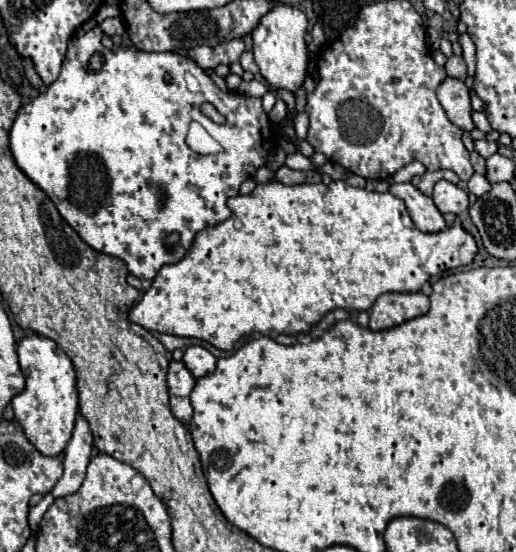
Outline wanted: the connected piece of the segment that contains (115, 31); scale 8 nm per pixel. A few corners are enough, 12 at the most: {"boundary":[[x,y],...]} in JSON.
{"boundary":[[104,19],[100,23],[106,35],[122,35],[124,19]]}

